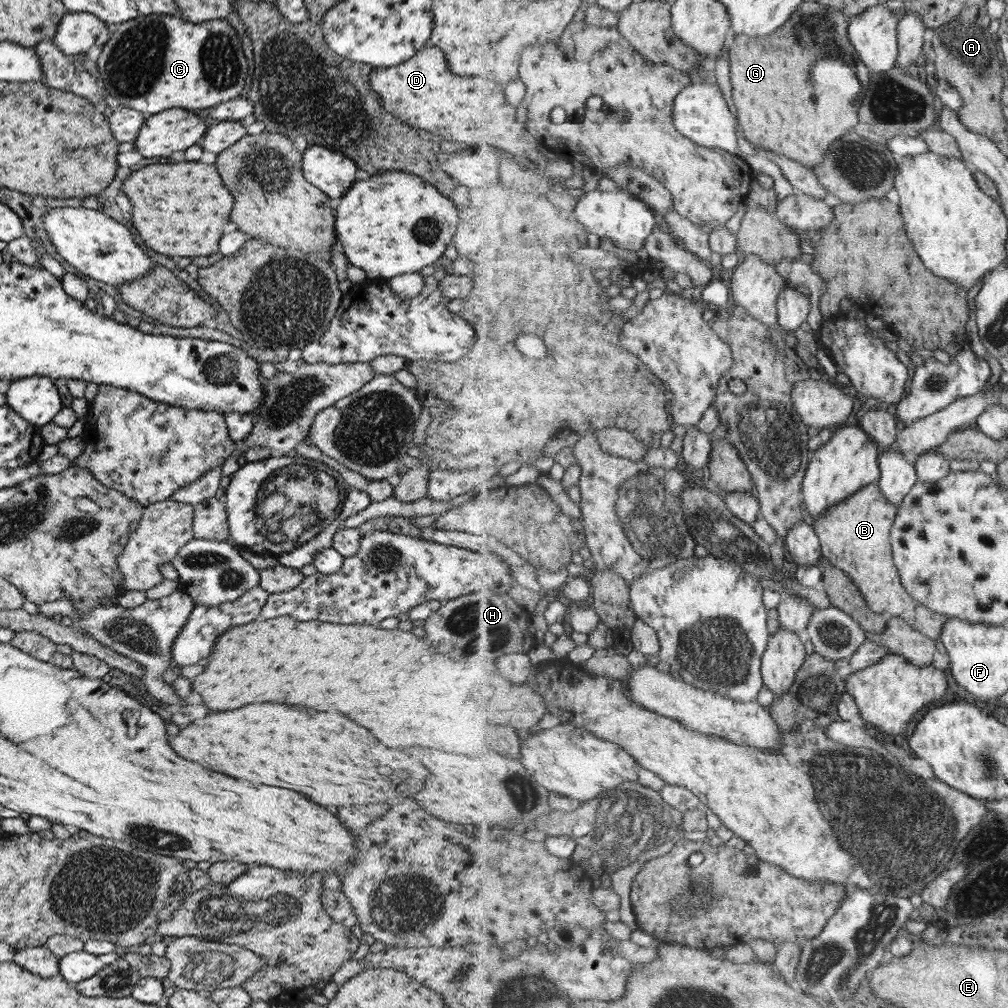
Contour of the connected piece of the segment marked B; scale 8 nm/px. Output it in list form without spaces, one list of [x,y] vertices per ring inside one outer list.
[[[875,481],[813,521],[820,538],[822,556],[829,560],[830,565],[841,568],[854,579],[871,610],[903,617],[915,630],[922,631],[932,639],[940,638],[949,617],[916,602],[903,586],[898,565],[894,561],[891,531],[897,516],[898,505],[883,494],[880,481]]]

